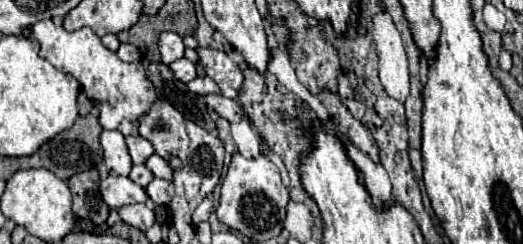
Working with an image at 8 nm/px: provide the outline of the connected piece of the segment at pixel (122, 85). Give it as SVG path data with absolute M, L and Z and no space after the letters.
M46 19L32 25L30 39L40 41L40 55L46 61L78 79L86 97L100 109L100 125L104 129L116 129L122 135L138 135L138 117L144 115L158 99L154 85L146 77L146 69L140 61L120 61L114 51L104 47L100 37L90 27L66 31L62 25Z

